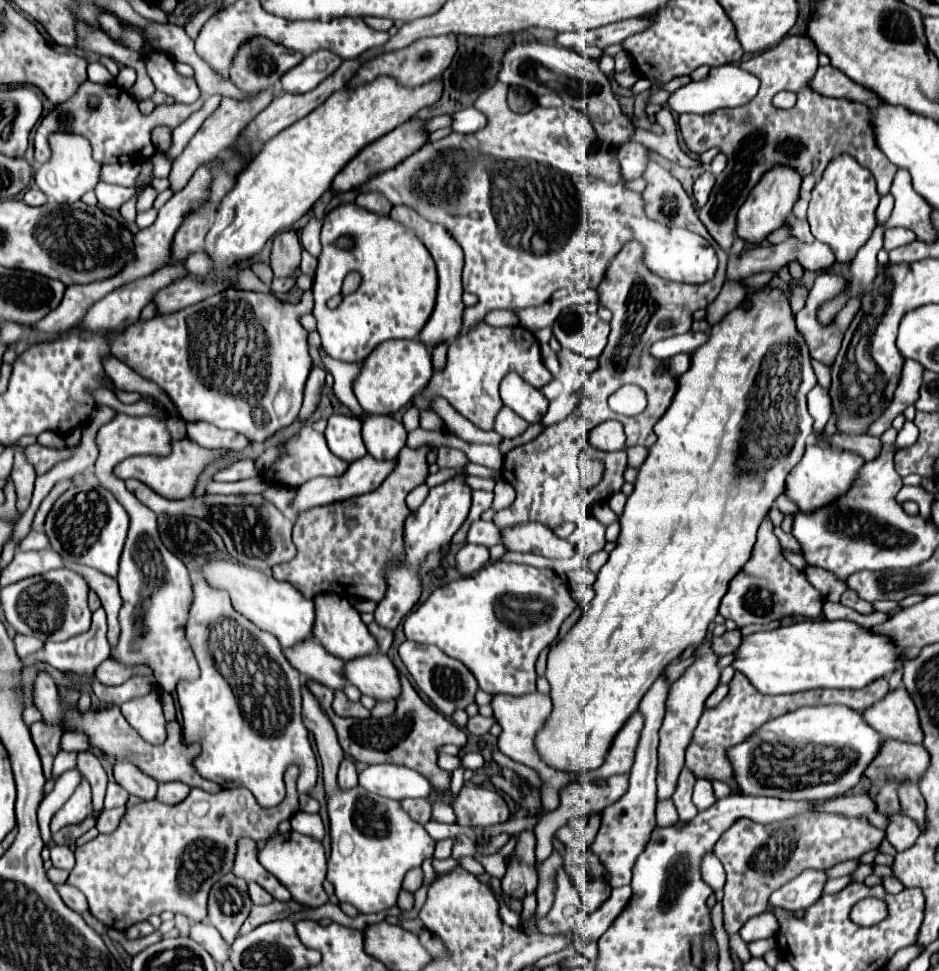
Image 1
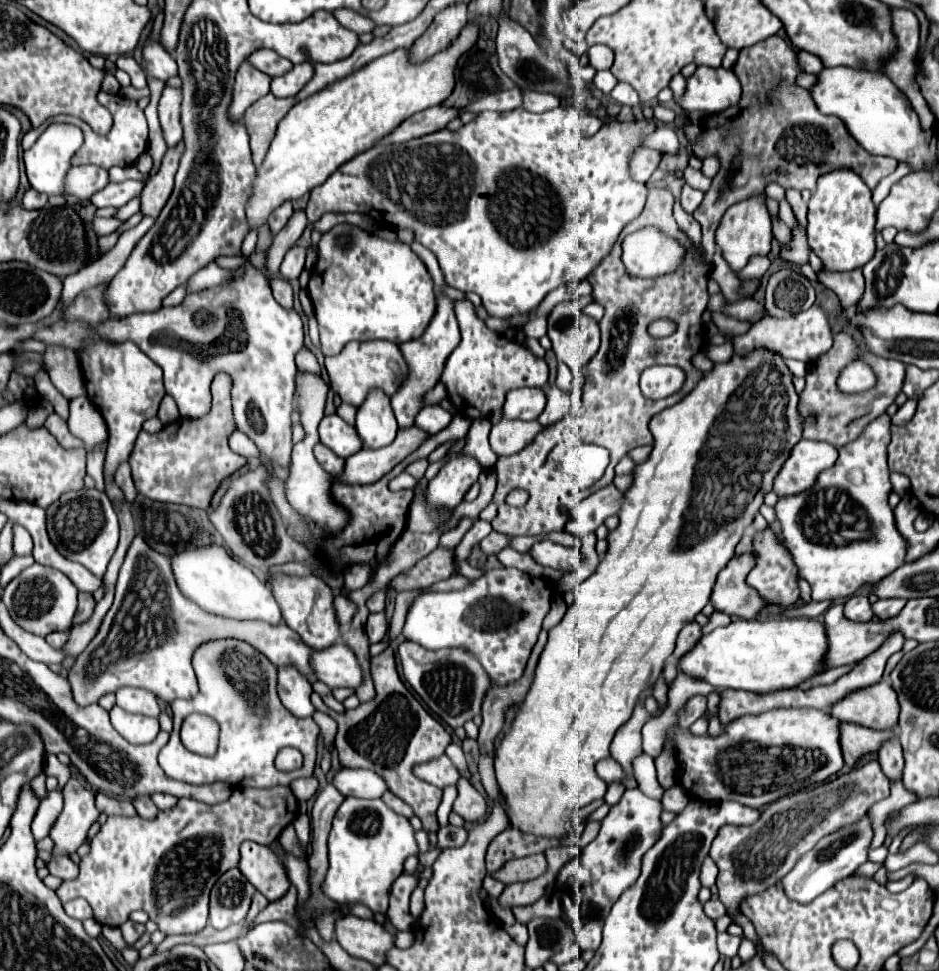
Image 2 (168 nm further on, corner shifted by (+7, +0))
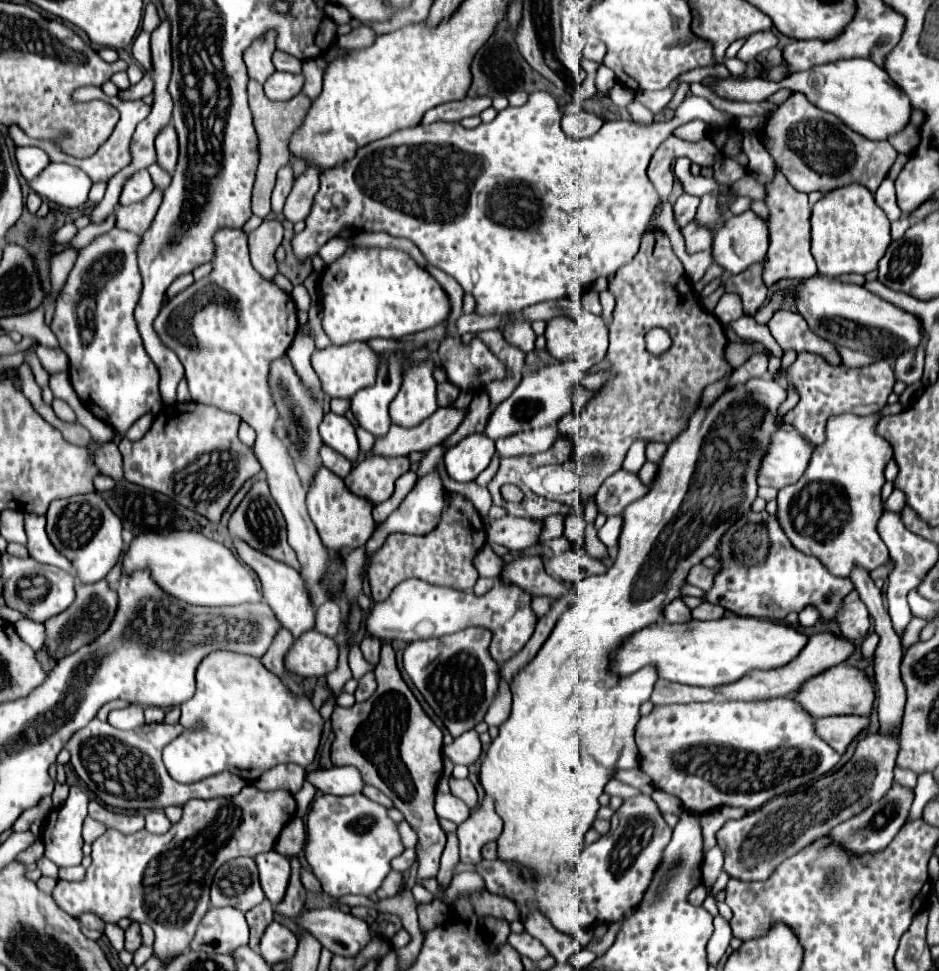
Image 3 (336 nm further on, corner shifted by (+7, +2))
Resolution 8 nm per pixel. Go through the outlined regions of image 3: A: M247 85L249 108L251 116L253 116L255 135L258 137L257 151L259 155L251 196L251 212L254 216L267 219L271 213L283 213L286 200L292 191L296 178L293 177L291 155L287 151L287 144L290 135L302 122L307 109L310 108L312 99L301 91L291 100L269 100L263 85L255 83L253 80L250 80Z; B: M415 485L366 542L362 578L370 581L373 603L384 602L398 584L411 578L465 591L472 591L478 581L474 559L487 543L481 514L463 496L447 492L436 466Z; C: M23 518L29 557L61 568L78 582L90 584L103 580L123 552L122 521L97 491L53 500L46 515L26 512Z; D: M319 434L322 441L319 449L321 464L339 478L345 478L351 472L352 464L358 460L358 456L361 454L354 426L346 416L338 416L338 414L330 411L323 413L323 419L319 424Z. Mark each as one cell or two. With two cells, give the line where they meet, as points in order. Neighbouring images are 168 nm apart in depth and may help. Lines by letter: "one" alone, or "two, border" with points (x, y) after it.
A: two, border (290, 163), (286, 164), (276, 175), (274, 187), (270, 195), (271, 212)
B: two, border (449, 493), (448, 504), (437, 526), (425, 535), (394, 532), (370, 557), (367, 578)
C: two, border (46, 515), (45, 532), (50, 542), (73, 566), (76, 577)
D: two, border (322, 443), (339, 451), (352, 463)

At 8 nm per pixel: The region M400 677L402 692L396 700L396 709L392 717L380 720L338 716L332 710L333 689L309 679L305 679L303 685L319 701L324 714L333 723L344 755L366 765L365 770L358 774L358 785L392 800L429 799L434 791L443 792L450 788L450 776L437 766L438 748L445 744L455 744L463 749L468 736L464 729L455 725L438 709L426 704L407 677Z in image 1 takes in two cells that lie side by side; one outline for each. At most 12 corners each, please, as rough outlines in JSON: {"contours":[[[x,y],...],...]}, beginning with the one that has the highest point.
{"contours":[[[407,677],[387,719],[332,710],[334,690],[305,679],[344,755],[396,764],[447,791],[438,748],[468,741]],[[366,765],[358,785],[392,800],[429,799],[426,776],[408,766]]]}

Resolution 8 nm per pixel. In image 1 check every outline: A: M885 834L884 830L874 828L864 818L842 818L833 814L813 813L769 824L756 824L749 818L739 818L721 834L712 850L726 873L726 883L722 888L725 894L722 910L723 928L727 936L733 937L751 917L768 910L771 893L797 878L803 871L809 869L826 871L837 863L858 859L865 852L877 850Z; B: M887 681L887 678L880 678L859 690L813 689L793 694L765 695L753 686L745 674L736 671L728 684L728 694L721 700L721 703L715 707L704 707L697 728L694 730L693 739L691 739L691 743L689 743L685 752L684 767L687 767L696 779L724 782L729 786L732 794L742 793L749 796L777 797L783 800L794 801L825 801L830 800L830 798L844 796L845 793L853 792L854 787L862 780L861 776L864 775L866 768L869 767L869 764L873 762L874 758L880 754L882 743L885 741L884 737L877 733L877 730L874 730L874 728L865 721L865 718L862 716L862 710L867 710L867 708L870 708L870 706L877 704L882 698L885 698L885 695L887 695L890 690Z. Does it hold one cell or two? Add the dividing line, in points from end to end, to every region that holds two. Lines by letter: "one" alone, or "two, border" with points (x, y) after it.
A: one
B: two, border (861, 712), (842, 704), (804, 705), (763, 723), (726, 752), (733, 778), (742, 792)

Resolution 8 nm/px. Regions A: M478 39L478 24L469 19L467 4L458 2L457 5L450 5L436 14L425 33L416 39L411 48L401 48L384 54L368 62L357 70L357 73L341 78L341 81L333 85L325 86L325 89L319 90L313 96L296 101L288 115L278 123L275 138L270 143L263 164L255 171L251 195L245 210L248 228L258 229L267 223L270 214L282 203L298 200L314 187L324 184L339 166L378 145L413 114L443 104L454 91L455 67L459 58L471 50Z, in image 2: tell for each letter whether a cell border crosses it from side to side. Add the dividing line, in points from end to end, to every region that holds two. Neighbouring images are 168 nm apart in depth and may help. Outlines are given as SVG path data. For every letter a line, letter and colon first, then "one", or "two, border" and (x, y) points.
A: two, border (468, 18), (458, 35), (446, 47), (424, 60), (412, 62), (409, 58), (409, 48)

